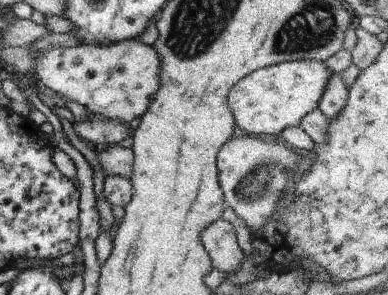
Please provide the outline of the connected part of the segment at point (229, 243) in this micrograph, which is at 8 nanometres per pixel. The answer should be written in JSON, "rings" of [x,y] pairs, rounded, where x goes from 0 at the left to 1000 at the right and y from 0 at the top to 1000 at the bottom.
{"rings":[[[557,746],[518,793],[521,827],[536,854],[552,908],[590,932],[608,922],[631,868],[613,831],[608,783],[590,749]]]}

